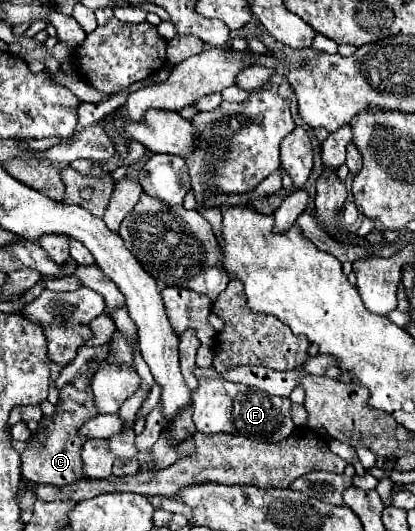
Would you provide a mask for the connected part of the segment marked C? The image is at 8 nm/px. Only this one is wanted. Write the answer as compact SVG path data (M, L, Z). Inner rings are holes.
M67 384L59 392L57 402L57 414L43 418L43 430L39 430L35 436L43 442L41 450L25 450L21 454L21 474L25 480L31 480L35 484L53 484L53 486L65 486L79 478L83 478L81 472L81 448L85 444L85 438L79 438L75 430L91 420L97 414L97 408L93 406L93 394L91 388L87 392L75 390L71 384Z

